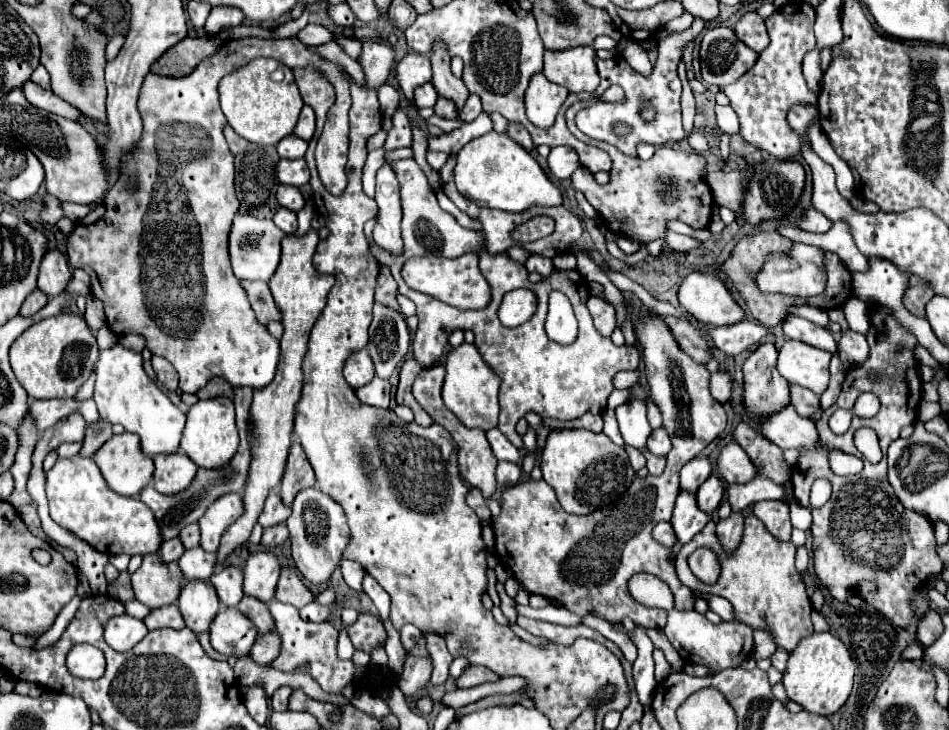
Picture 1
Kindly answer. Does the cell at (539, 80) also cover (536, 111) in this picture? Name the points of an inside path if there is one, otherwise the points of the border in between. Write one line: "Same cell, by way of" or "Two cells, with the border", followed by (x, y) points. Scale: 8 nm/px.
Same cell, by way of (534, 95), (535, 111)

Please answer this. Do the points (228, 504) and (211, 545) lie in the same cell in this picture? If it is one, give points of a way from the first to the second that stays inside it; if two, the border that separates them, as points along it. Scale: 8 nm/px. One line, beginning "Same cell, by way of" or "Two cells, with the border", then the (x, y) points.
Same cell, by way of (206, 541)

